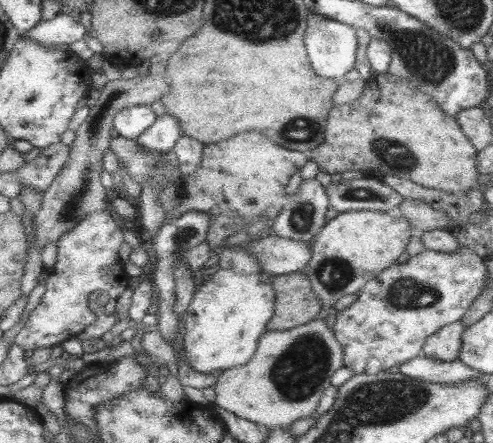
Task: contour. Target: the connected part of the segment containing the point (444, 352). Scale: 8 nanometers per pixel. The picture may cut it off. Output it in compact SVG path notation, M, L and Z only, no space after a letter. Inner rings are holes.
M464 322L452 323L438 331L426 342L422 355L445 362L460 361L464 334Z

